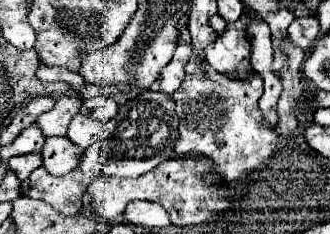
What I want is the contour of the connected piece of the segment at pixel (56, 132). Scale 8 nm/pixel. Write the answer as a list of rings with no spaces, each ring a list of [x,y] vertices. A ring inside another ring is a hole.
[[[60,96],[54,104],[52,110],[40,114],[36,124],[42,128],[44,136],[66,136],[70,120],[80,112],[82,98],[72,98],[72,96]]]

